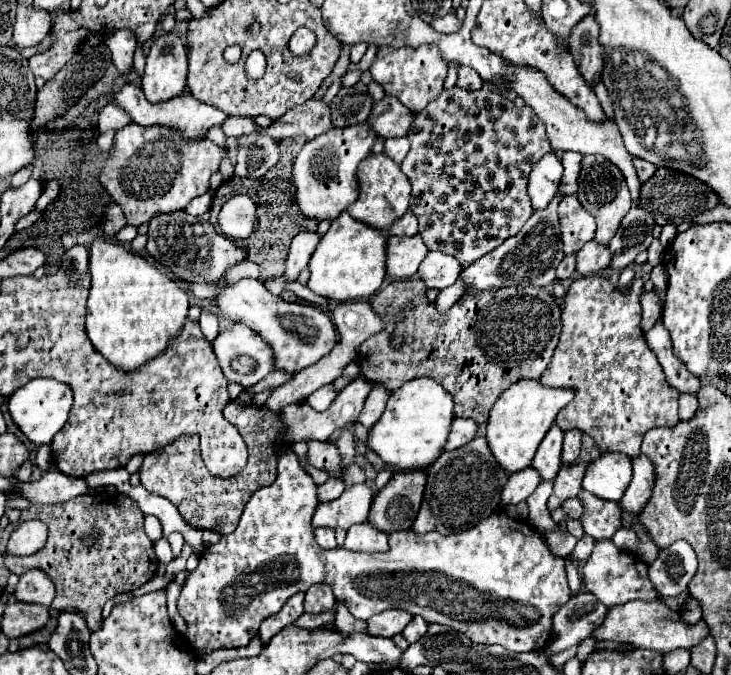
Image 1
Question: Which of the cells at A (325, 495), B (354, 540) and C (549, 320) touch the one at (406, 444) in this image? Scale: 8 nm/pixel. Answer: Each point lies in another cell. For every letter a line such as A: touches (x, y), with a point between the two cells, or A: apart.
A: apart
B: apart
C: touches (437, 383)

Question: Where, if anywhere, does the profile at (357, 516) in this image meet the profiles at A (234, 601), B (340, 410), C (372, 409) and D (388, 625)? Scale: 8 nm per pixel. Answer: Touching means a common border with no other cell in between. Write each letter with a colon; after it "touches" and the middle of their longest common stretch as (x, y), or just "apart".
A: touches (313, 516)
B: apart
C: apart
D: apart

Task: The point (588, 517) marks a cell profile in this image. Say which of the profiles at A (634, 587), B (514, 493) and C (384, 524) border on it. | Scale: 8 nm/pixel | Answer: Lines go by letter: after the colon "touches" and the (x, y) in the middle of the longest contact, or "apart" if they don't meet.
A: touches (603, 539)
B: apart
C: apart

